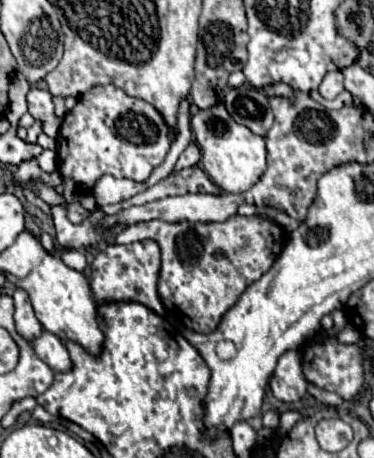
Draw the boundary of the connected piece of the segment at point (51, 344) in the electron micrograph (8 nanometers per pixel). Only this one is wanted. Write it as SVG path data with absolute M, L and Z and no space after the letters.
M42 330L42 334L32 340L32 348L36 356L44 360L54 372L66 372L72 366L66 346L60 342L58 336L50 334L48 330Z

